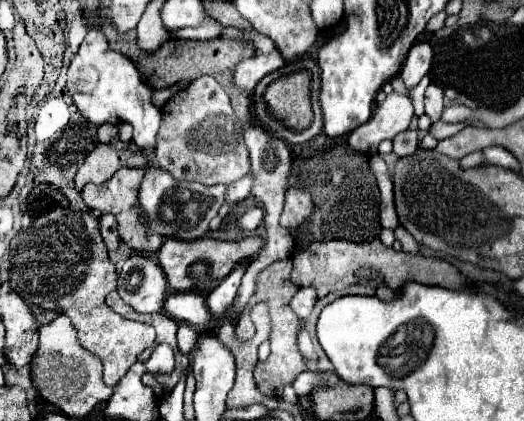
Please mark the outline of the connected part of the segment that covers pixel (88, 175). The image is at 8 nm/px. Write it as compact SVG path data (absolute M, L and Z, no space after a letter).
M114 140L110 144L98 144L88 154L84 164L78 168L76 178L74 178L74 188L80 192L88 182L104 184L114 176L114 172L118 168L122 168L122 166L144 168L144 164L146 164L146 158L142 158L142 154L138 154L138 148L132 142L126 148L122 148L118 144L118 140Z

